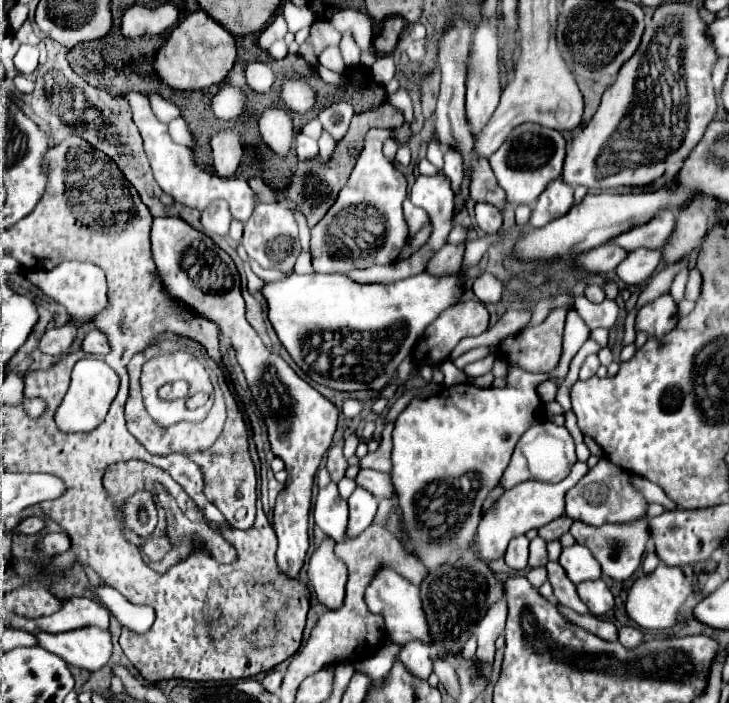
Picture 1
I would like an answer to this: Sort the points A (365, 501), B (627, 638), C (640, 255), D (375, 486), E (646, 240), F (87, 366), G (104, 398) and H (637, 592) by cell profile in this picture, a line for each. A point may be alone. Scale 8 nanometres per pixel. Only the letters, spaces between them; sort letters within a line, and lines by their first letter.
A
B
C
D
E
F G
H

